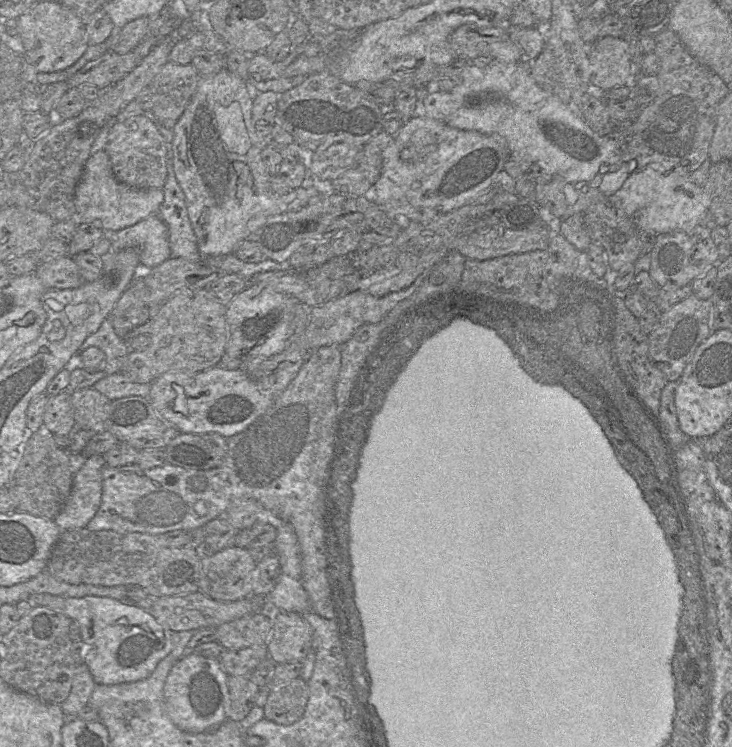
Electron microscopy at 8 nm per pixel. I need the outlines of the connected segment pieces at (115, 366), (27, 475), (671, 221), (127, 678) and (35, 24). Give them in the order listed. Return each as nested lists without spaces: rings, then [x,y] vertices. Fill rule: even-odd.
[[[110,316],[103,321],[95,333],[85,339],[80,347],[80,353],[92,346],[100,348],[105,353],[106,374],[121,372],[126,357],[131,351],[129,342],[115,333]]]
[[[43,428],[30,433],[19,466],[6,488],[14,500],[16,511],[53,520],[66,503],[73,485],[73,472],[70,466],[69,449],[62,448],[54,441],[52,433]]]
[[[645,167],[630,174],[618,191],[608,195],[607,202],[629,217],[638,229],[660,234],[691,231],[702,224],[708,214],[710,198],[705,188],[695,184],[690,173],[683,169],[659,172]]]
[[[32,594],[26,600],[32,608],[47,607],[78,623],[84,643],[84,664],[95,683],[114,685],[147,678],[160,660],[172,650],[172,631],[149,612],[109,597],[61,597]]]
[[[58,1],[38,2],[16,22],[24,57],[37,72],[51,73],[72,66],[90,45],[84,23]]]

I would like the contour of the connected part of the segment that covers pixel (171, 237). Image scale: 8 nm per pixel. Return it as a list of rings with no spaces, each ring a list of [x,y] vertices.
[[[131,101],[117,116],[116,122],[122,122],[132,116],[145,116],[148,118],[158,129],[162,135],[166,147],[167,147],[167,178],[163,188],[163,202],[159,208],[157,215],[161,218],[163,223],[167,227],[168,232],[168,241],[171,251],[170,258],[183,258],[189,261],[202,261],[202,256],[199,252],[196,237],[191,226],[191,222],[188,217],[188,212],[186,208],[185,196],[180,188],[177,179],[174,174],[173,164],[174,164],[174,150],[173,150],[173,141],[174,134],[173,130],[167,129],[164,127],[157,118],[152,114],[152,112],[144,110],[140,105],[135,101]]]

